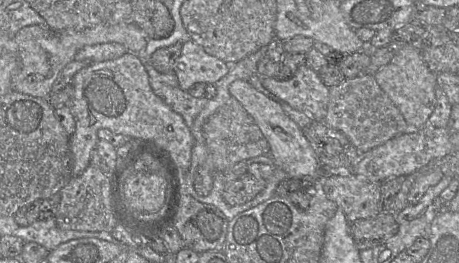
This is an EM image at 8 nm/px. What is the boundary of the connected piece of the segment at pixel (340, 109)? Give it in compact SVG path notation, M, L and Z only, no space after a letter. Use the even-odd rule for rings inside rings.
M364 73L355 78L345 78L340 84L330 87L329 93L327 113L323 122L342 132L360 154L410 130L403 115L379 86L373 74Z

